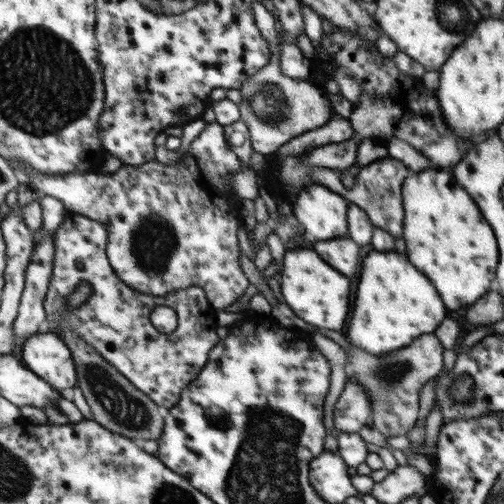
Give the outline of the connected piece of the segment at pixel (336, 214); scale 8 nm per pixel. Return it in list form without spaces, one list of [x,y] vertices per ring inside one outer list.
[[[316,182],[301,190],[291,205],[298,222],[316,240],[330,240],[348,232],[348,206],[342,195]]]

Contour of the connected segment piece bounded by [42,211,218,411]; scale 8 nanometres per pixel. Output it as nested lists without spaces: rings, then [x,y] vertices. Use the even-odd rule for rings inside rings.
[[[67,211],[64,222],[55,233],[52,276],[43,304],[47,322],[42,331],[60,336],[59,325],[63,321],[56,320],[66,314],[66,322],[76,335],[167,411],[181,400],[185,386],[205,369],[212,346],[218,344],[214,314],[210,312],[205,290],[196,285],[172,291],[166,296],[140,294],[130,285],[126,286],[109,262],[109,233],[106,223]],[[80,286],[90,288],[89,296],[82,306],[67,313],[68,298]],[[156,306],[170,306],[176,310],[178,328],[174,332],[160,334],[150,324],[150,312]]]

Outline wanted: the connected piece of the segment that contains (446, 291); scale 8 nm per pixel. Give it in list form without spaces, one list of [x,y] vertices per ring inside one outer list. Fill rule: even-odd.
[[[435,169],[406,176],[401,188],[404,208],[404,240],[410,262],[422,270],[442,294],[446,308],[472,306],[490,291],[496,274],[499,246],[490,224],[476,202],[458,186],[453,174]]]

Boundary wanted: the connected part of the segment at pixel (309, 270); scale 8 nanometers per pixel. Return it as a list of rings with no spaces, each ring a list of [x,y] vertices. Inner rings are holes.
[[[286,250],[284,270],[282,270],[282,294],[286,304],[296,316],[306,320],[308,324],[316,324],[318,328],[340,330],[350,312],[350,292],[352,282],[330,268],[314,250]]]

